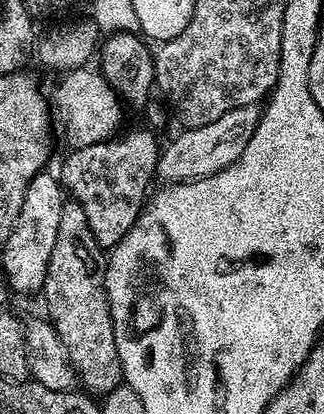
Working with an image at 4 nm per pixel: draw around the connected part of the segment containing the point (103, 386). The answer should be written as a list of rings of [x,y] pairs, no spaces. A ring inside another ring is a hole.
[[[73,200],[63,201],[60,232],[56,236],[56,245],[52,247],[48,276],[40,294],[46,297],[45,317],[53,324],[60,340],[64,340],[64,348],[68,348],[79,383],[94,396],[108,395],[124,382],[106,295],[107,265],[104,247],[96,240],[84,208]]]

